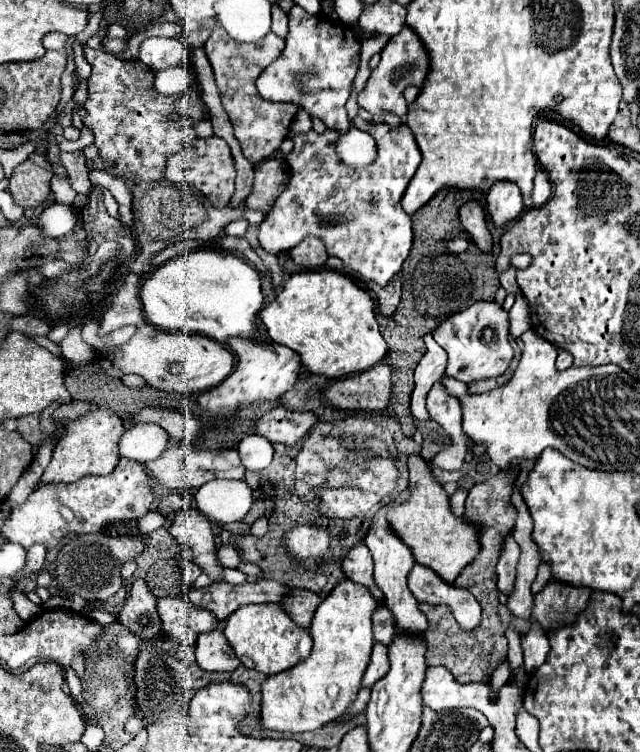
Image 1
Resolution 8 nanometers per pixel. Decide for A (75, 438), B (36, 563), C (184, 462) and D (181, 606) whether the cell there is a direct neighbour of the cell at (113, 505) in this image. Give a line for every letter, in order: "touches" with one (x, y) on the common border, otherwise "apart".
A: touches (82, 477)
B: touches (39, 542)
C: touches (148, 474)
D: apart

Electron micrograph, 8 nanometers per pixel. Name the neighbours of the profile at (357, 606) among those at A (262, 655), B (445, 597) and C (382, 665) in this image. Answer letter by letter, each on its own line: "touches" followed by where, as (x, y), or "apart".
A: touches (299, 662)
B: apart
C: touches (368, 664)

